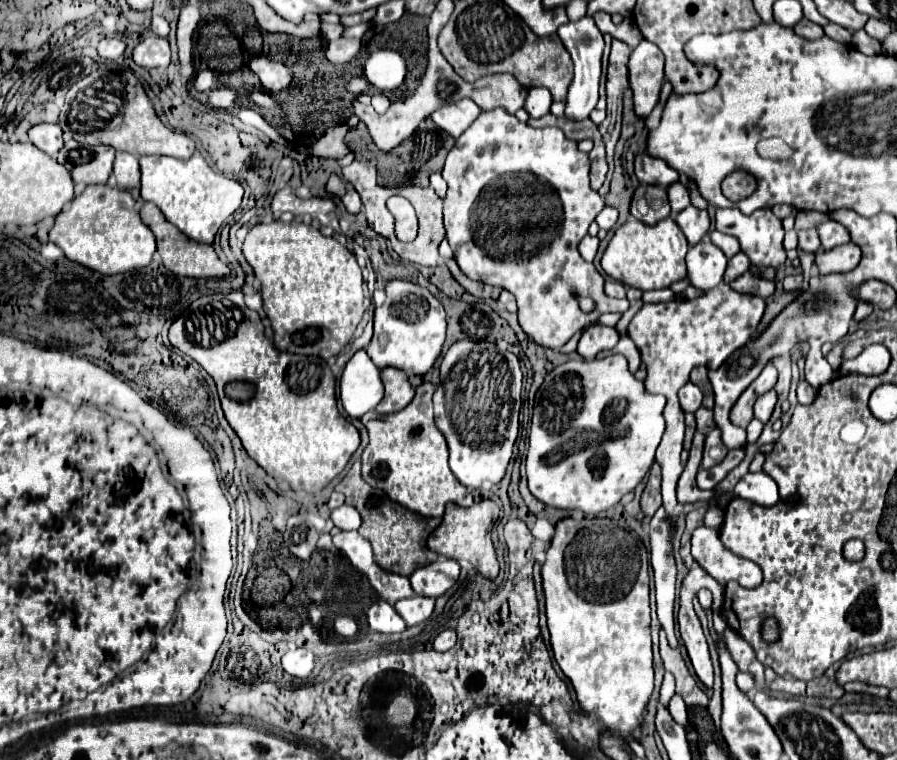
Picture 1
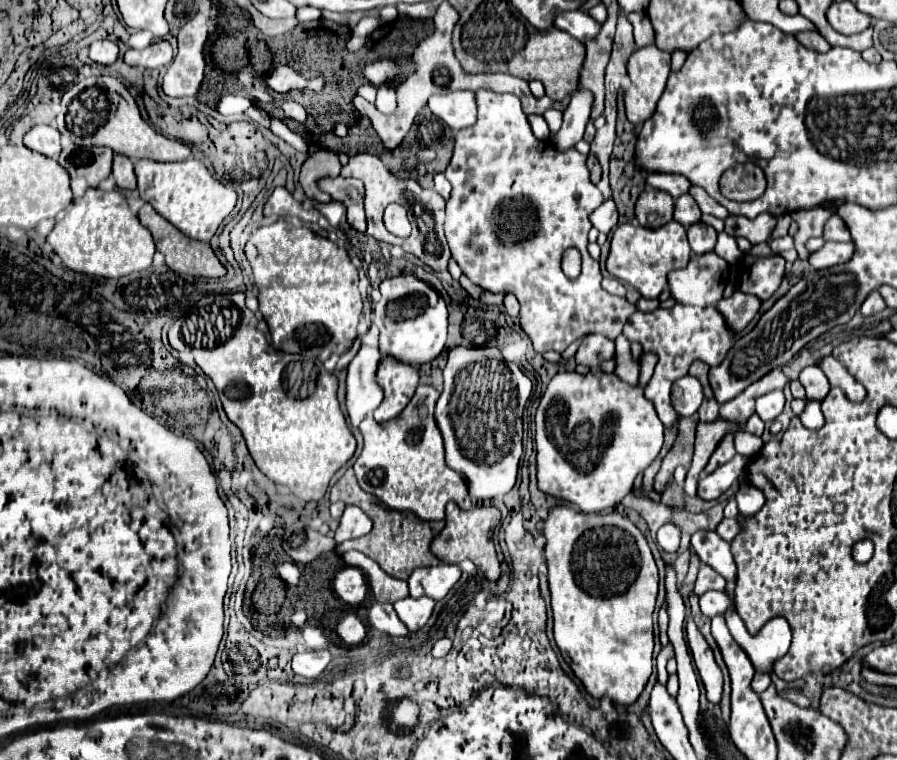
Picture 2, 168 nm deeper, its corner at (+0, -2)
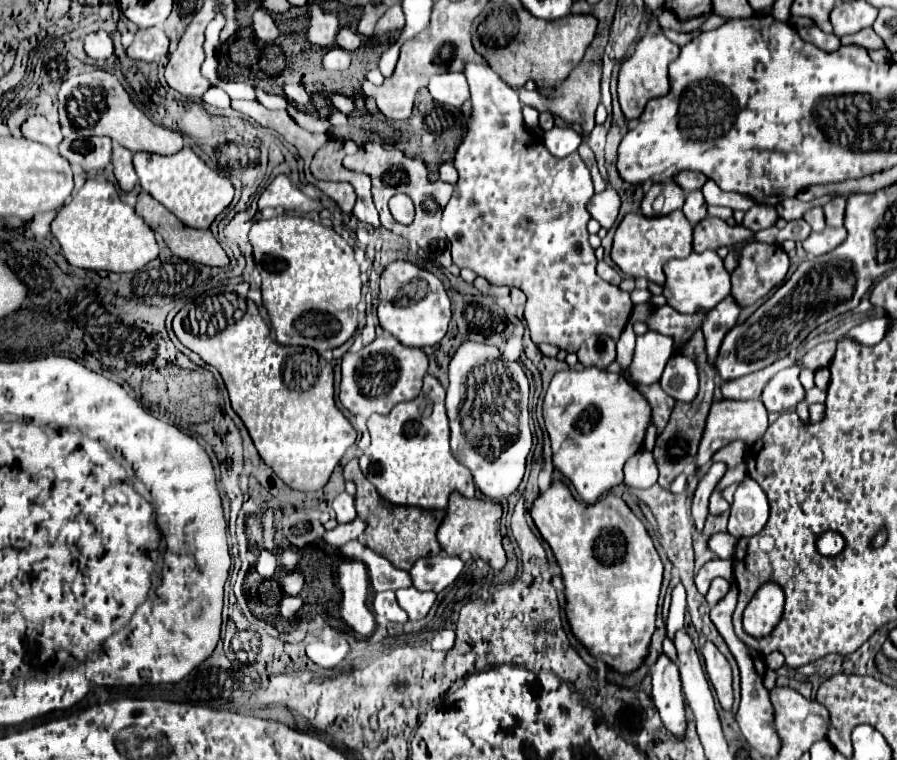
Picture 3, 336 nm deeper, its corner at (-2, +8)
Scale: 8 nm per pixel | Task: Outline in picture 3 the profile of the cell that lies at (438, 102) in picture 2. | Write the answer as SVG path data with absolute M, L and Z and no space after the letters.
M457 72L433 76L429 80L429 92L437 102L453 108L461 108L469 100L467 80L463 74L457 74Z

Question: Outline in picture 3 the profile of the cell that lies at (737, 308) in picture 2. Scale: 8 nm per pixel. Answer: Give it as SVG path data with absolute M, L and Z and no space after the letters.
M729 294L725 300L721 300L717 304L717 308L709 310L707 320L703 324L703 334L705 334L705 342L707 342L707 356L709 362L713 364L719 352L719 346L725 338L725 334L737 324L737 318L741 314L743 306Z

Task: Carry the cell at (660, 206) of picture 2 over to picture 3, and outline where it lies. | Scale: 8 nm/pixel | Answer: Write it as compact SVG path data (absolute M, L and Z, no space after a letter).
M659 182L649 188L649 192L643 196L641 212L645 216L667 215L677 208L681 208L685 202L685 192L673 182Z

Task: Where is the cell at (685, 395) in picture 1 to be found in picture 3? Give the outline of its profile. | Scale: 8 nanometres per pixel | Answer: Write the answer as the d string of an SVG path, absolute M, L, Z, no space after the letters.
M683 354L671 356L659 384L669 396L679 402L695 400L699 392L699 374L695 362Z

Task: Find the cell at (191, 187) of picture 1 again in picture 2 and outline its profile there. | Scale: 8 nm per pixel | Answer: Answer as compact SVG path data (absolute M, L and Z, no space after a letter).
M187 158L183 162L155 162L155 160L137 160L137 190L145 202L149 202L163 218L167 218L175 228L185 236L201 242L209 242L217 232L219 224L235 208L237 194L233 188L215 180L203 162Z

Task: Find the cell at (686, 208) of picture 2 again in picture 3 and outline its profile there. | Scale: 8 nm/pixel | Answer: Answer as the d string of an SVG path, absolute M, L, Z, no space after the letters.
M695 190L695 192L689 192L689 194L687 194L687 200L685 200L685 204L683 204L683 214L687 216L687 220L689 220L693 226L707 216L707 204L705 204L705 200L703 200L701 190Z

